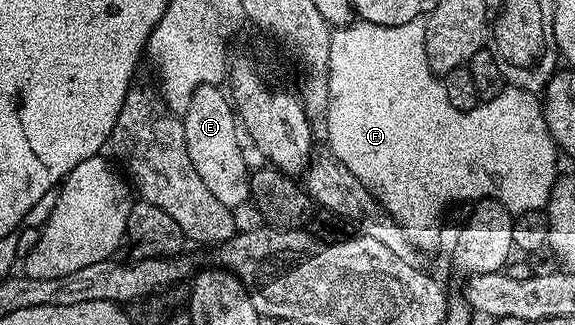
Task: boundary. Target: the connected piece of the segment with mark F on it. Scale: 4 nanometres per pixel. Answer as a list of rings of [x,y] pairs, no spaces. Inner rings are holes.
[[[423,20],[401,26],[351,22],[336,27],[331,33],[327,85],[329,106],[325,123],[330,155],[336,156],[379,199],[415,248],[427,253],[438,246],[443,207],[454,200],[495,200],[512,214],[546,207],[548,194],[557,179],[559,152],[549,134],[538,97],[506,85],[501,94],[473,110],[457,111],[449,98],[445,98],[442,79],[431,69],[425,50]]]

